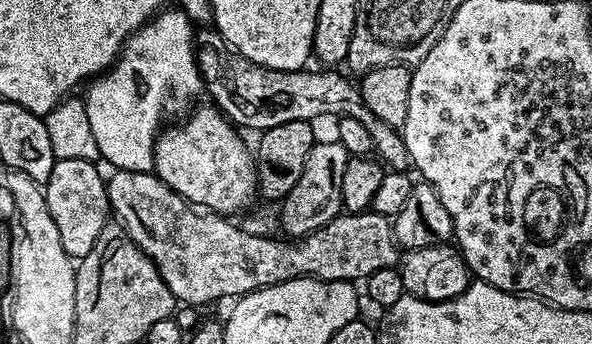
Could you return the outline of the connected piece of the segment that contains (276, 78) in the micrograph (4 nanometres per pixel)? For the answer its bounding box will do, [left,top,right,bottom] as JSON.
[195,29,410,169]

